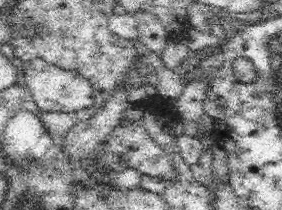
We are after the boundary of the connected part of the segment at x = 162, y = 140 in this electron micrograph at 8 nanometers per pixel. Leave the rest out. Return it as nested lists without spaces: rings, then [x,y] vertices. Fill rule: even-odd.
[[[157,93],[140,103],[128,103],[122,111],[120,126],[136,126],[145,129],[151,138],[168,153],[178,157],[176,137],[172,127],[180,122],[178,111],[174,110],[168,97]]]

